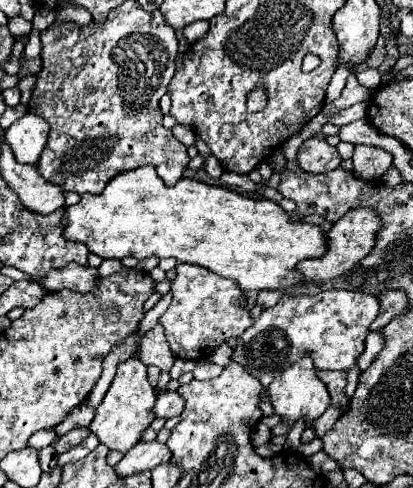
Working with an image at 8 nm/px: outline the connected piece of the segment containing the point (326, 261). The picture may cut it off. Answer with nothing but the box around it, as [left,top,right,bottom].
[299,207,381,285]

